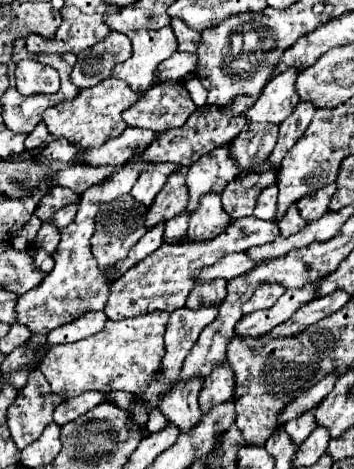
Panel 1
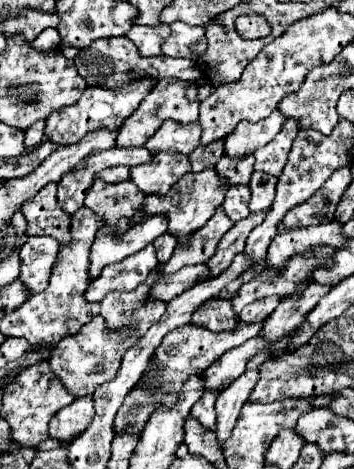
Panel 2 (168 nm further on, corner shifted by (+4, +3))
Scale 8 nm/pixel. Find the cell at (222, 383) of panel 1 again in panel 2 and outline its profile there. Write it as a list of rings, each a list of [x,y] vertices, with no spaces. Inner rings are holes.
[[[206,392],[192,408],[190,416],[194,420],[198,420],[206,430],[216,430],[216,410],[214,410],[214,402],[216,402],[218,392]]]

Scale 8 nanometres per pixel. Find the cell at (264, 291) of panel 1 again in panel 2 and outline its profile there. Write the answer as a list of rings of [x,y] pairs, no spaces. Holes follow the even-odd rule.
[[[268,296],[268,298],[262,298],[262,300],[256,300],[252,302],[250,306],[246,306],[242,312],[240,312],[240,322],[246,322],[246,324],[254,324],[254,322],[264,322],[272,312],[274,308],[278,306],[278,298],[276,296]]]

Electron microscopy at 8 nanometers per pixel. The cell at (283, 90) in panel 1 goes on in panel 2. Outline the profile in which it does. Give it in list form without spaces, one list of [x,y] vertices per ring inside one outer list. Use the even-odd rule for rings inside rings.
[[[280,110],[272,112],[268,120],[260,120],[260,124],[240,124],[228,140],[224,140],[224,154],[236,160],[242,160],[248,154],[254,154],[258,148],[266,146],[284,126],[284,116]]]

